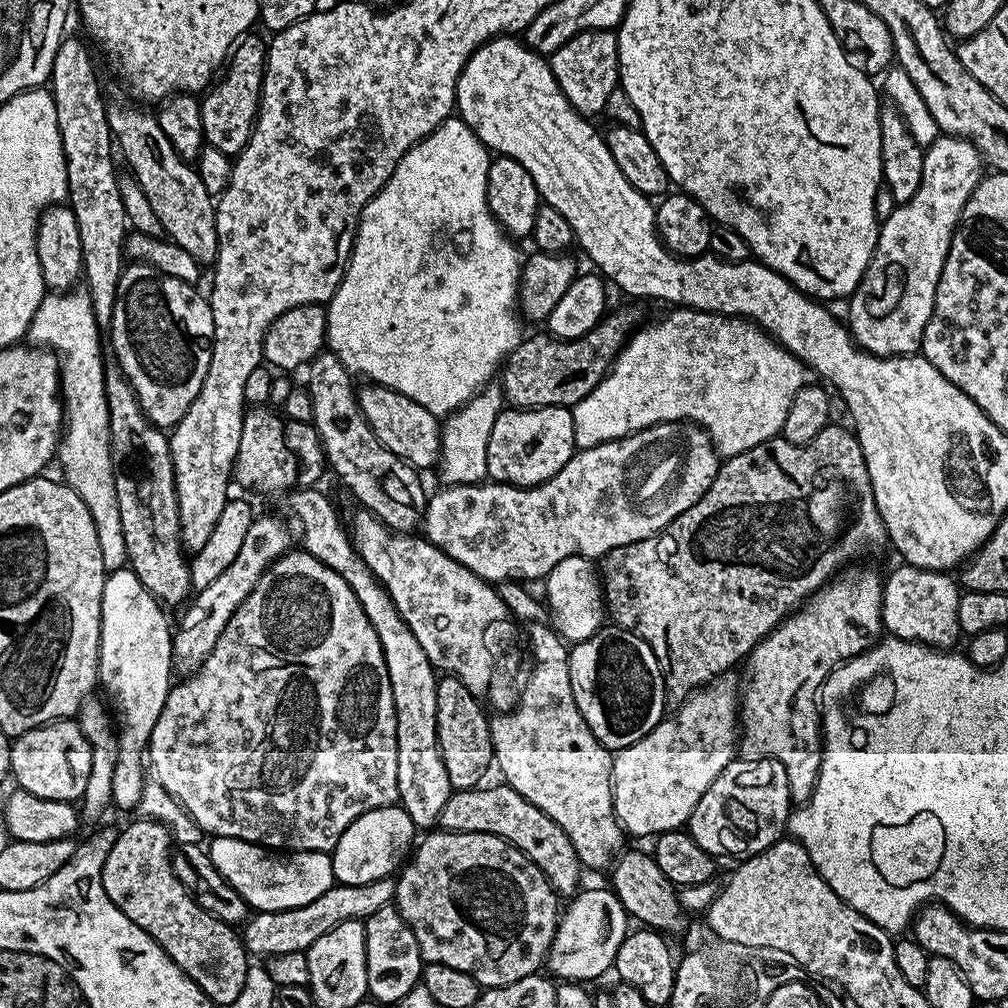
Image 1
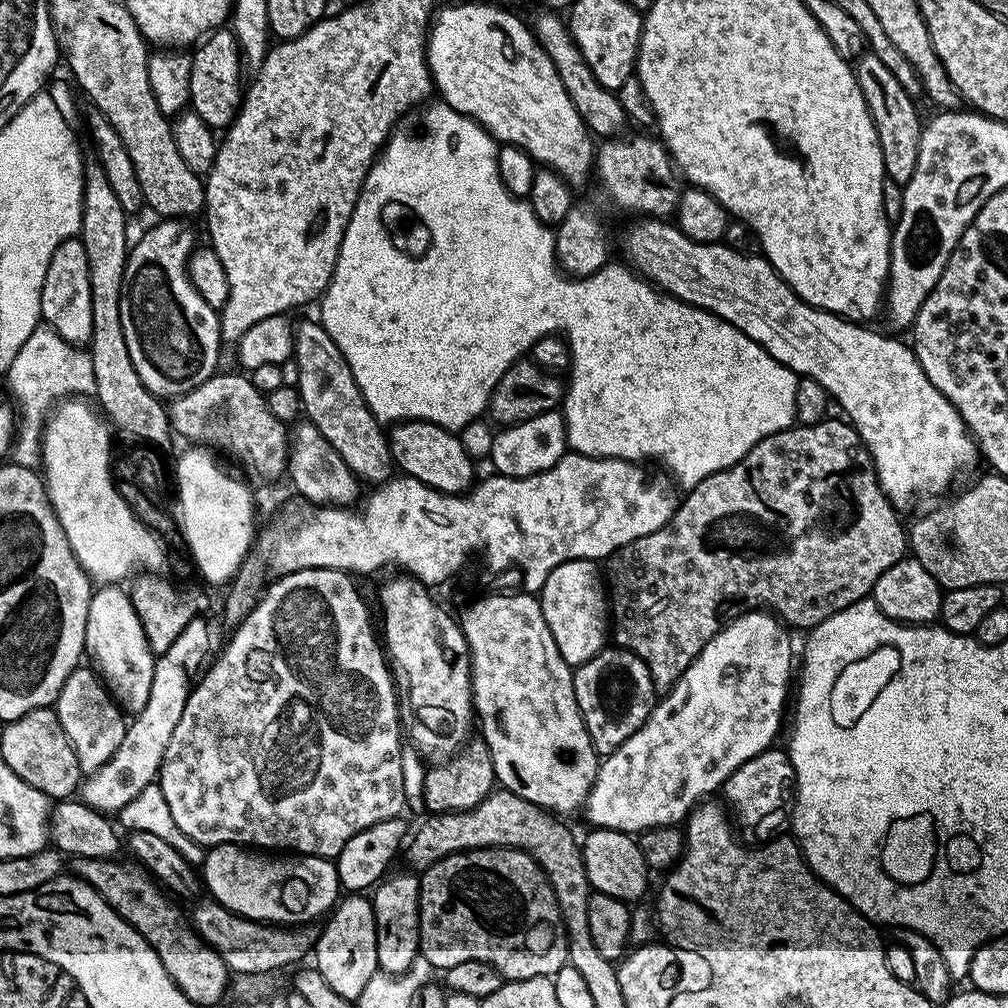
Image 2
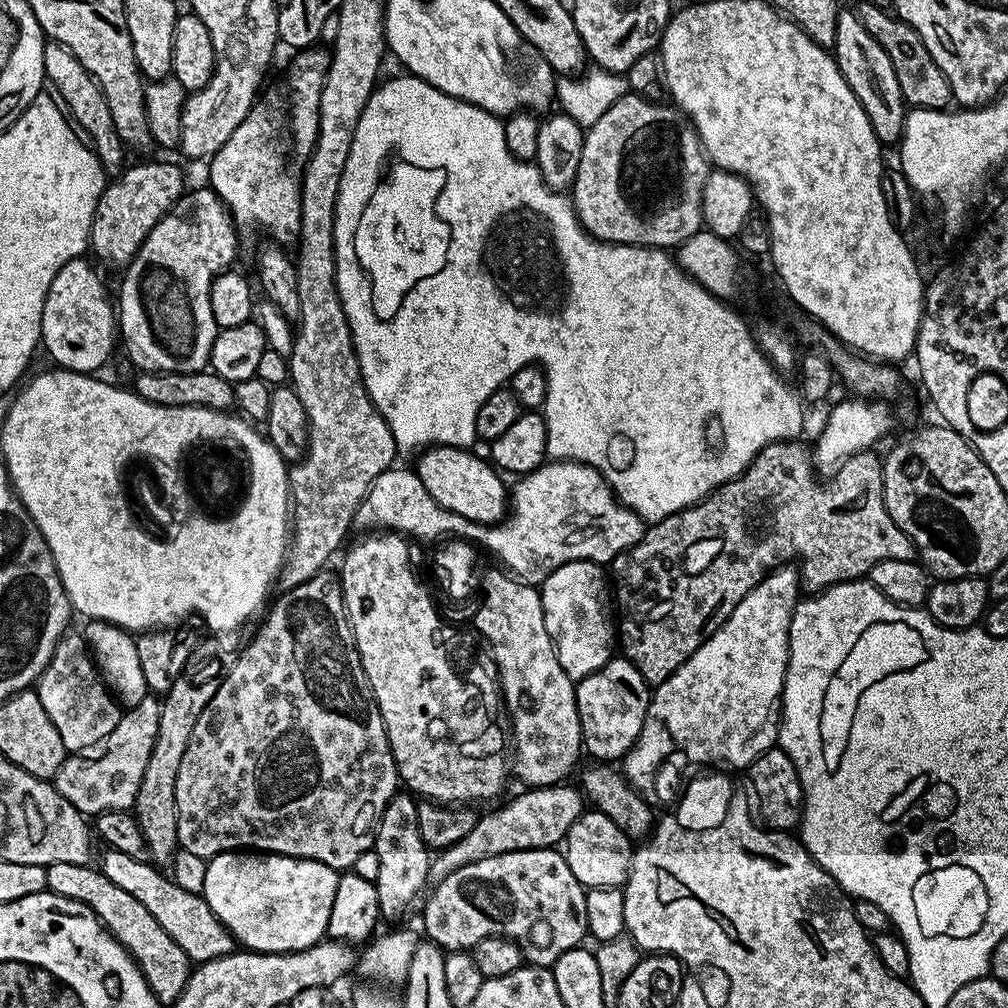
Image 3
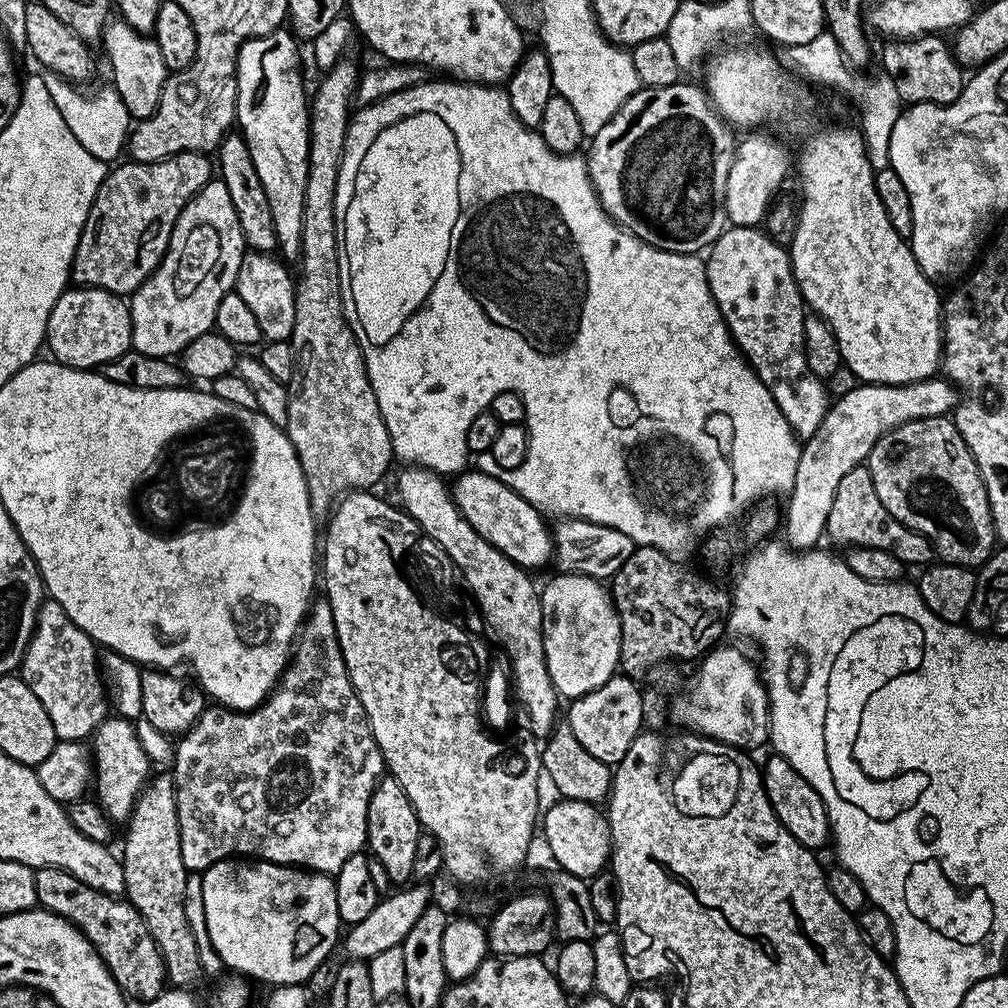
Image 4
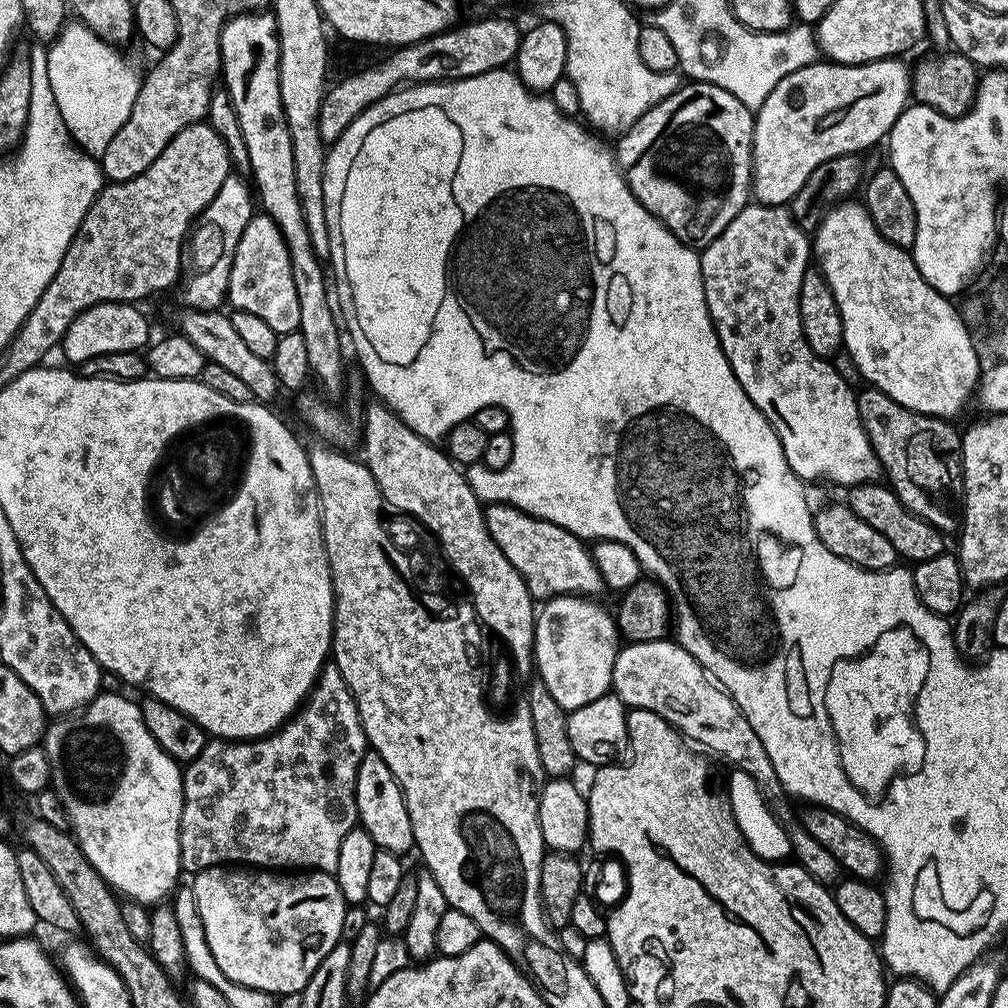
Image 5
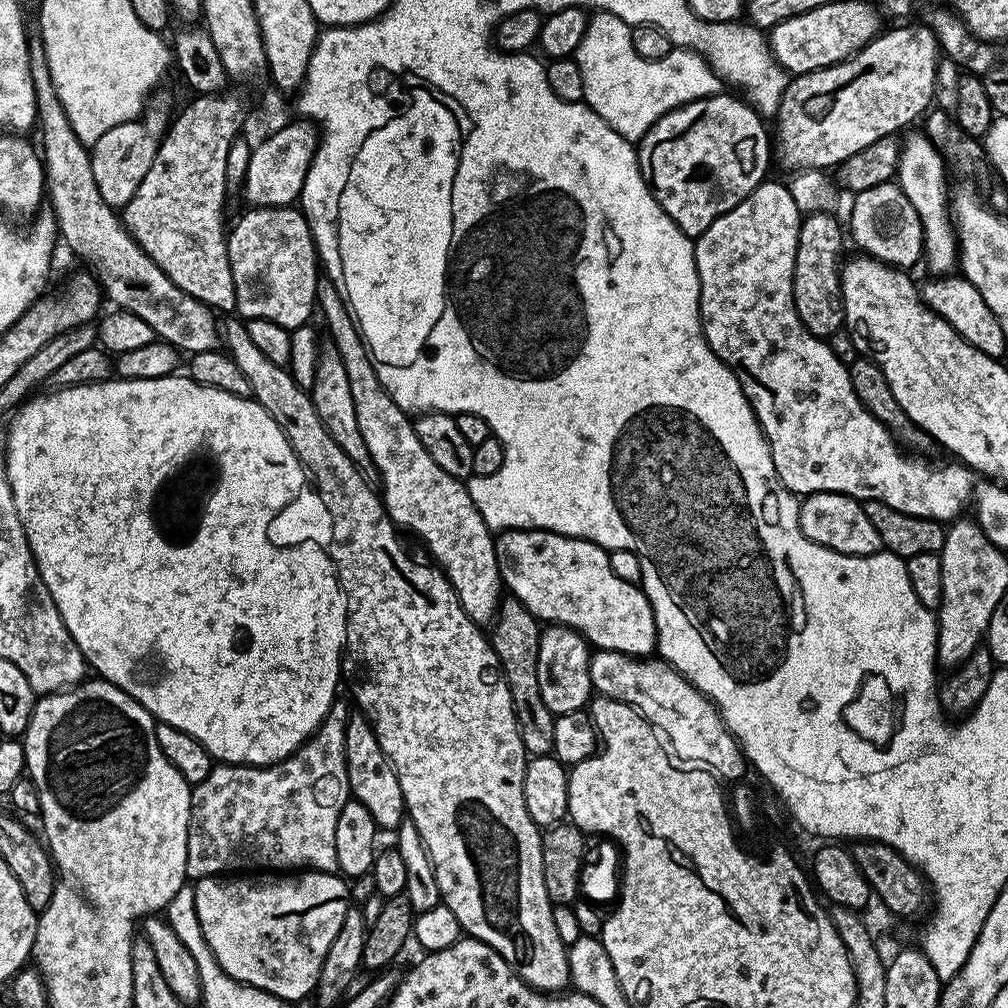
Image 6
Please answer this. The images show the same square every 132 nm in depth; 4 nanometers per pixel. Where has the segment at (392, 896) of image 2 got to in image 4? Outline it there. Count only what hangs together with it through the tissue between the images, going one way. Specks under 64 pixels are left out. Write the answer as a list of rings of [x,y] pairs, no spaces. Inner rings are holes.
[[[390,774],[385,775],[376,783],[370,798],[366,848],[378,862],[382,862],[393,885],[404,886],[412,880],[414,850],[418,847],[420,835],[420,819],[416,817],[410,798],[406,798],[406,790],[402,790],[402,786]]]

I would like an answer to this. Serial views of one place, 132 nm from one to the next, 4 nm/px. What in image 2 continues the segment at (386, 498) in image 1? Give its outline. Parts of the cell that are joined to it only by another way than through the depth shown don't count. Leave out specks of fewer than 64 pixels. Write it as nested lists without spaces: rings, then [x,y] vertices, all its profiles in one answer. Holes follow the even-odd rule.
[[[315,319],[304,320],[295,325],[292,350],[301,367],[296,387],[304,403],[303,415],[312,420],[314,426],[322,430],[326,442],[342,454],[342,462],[350,466],[357,480],[369,480],[372,486],[384,483],[394,472],[389,437],[370,410],[366,398],[362,398],[362,390],[358,390],[354,374],[346,358],[342,358],[342,350],[334,346],[334,338],[330,338],[330,334],[326,334],[324,327]]]

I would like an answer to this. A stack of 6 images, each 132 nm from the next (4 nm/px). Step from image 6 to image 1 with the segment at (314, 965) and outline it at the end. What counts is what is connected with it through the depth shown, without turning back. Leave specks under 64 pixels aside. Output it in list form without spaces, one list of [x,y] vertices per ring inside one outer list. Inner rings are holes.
[[[211,837],[206,851],[210,862],[226,878],[234,890],[256,912],[290,910],[314,902],[321,894],[326,894],[334,883],[332,857],[326,852],[289,852],[263,848],[261,844],[246,842],[242,838]]]

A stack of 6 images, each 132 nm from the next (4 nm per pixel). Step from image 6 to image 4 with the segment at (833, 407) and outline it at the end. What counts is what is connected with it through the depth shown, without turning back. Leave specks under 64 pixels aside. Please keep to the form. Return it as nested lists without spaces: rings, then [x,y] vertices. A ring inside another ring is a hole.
[[[728,226],[712,243],[704,269],[710,294],[726,322],[732,341],[740,350],[740,355],[748,361],[748,365],[756,372],[756,376],[766,386],[766,390],[774,394],[774,402],[778,402],[778,410],[782,410],[786,422],[790,422],[797,437],[812,436],[828,412],[830,395],[825,381],[818,379],[810,370],[810,366],[806,366],[804,349],[806,305],[792,273],[792,257],[789,249],[774,242],[763,227]]]

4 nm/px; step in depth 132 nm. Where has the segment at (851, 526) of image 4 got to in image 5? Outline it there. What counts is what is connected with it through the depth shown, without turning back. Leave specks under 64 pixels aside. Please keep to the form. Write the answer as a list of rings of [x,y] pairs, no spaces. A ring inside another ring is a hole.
[[[873,482],[855,485],[849,492],[852,493],[846,497],[848,507],[854,510],[854,514],[858,514],[858,518],[862,518],[862,522],[870,522],[870,526],[874,526],[878,534],[887,538],[890,546],[894,546],[897,557],[904,559],[905,556],[906,559],[912,560],[911,562],[919,562],[945,555],[945,533],[939,532],[930,522],[906,510],[906,506],[902,506],[902,502],[891,487],[880,482]]]

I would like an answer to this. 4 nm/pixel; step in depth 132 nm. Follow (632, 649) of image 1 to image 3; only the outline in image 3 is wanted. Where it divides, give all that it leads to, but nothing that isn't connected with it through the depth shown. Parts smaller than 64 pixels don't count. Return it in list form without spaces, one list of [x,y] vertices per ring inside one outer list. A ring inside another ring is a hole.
[[[623,658],[608,660],[594,674],[576,684],[583,747],[600,762],[616,762],[634,746],[648,712],[650,686],[638,670]],[[616,760],[616,761],[612,761]]]

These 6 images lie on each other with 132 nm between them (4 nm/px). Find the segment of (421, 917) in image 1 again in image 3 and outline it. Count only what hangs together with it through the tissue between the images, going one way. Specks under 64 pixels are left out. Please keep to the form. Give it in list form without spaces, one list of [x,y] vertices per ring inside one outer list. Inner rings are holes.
[[[556,848],[518,850],[506,854],[494,854],[466,866],[458,866],[446,878],[435,881],[432,893],[424,904],[424,928],[427,939],[448,952],[470,950],[482,938],[504,936],[520,948],[525,961],[538,968],[552,965],[566,950],[581,947],[589,935],[587,922],[587,891],[574,878],[563,851]]]

